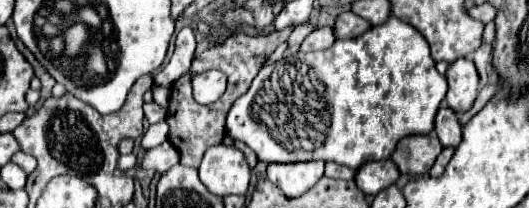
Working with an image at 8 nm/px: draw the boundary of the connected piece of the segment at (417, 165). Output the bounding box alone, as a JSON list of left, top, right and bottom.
[391,133,443,175]

